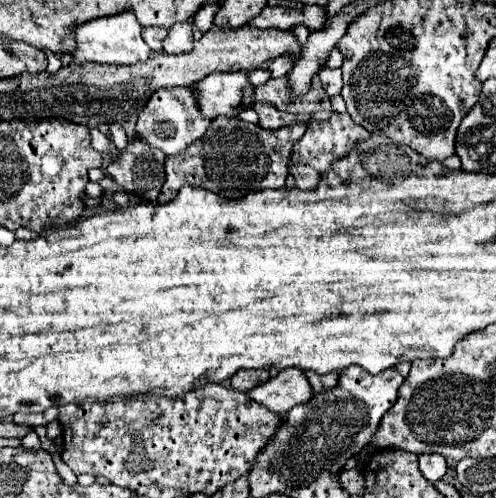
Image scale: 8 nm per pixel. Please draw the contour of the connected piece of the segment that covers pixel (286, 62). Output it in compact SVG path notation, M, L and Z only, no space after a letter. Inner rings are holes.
M281 56L277 60L271 62L269 66L269 72L271 72L271 78L279 78L279 76L285 76L285 72L289 72L289 68L293 66L293 60L291 56Z

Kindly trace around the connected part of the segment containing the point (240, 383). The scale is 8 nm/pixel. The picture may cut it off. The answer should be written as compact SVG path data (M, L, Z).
M239 370L237 376L233 376L231 386L239 392L249 392L251 388L255 388L257 384L265 382L269 378L267 370Z

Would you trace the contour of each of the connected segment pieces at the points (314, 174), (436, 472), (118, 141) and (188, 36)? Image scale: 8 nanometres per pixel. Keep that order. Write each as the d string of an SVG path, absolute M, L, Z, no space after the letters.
M297 164L297 168L289 168L289 172L293 174L295 178L295 184L301 188L301 190L311 190L317 186L319 182L319 172L315 168L309 168L305 164Z
M421 454L419 456L419 470L429 482L437 482L447 472L445 458L439 454Z
M111 124L109 132L111 132L111 140L113 140L115 148L123 150L127 146L127 134L125 134L125 130L119 124Z
M185 22L169 28L167 38L163 40L163 52L181 54L181 52L189 52L189 48L193 48L193 26Z

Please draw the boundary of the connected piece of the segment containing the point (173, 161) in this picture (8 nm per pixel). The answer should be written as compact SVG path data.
M215 118L201 140L195 140L185 152L179 152L177 156L167 156L167 180L157 202L173 200L185 184L203 186L225 198L241 198L251 190L279 190L285 186L285 178L289 174L289 152L293 144L305 134L305 128L307 124L291 124L279 130L265 130L239 118Z

